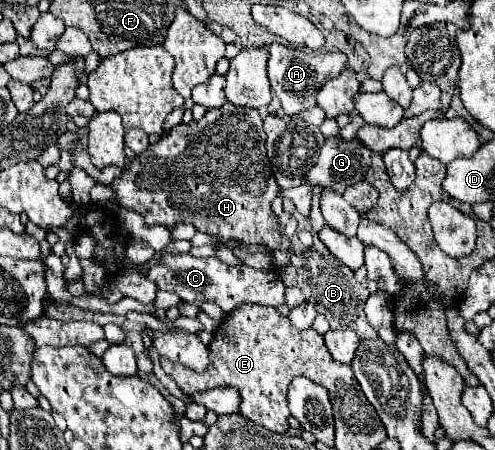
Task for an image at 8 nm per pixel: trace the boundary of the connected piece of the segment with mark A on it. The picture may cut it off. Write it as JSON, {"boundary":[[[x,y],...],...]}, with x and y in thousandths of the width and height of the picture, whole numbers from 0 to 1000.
{"boundary":[[[554,93],[541,116],[541,173],[549,187],[549,204],[566,218],[570,240],[582,258],[594,258],[606,244],[634,236],[634,213],[642,196],[651,196],[651,187],[659,187],[667,173],[683,169],[699,151],[699,124],[691,116],[622,116],[562,93]]]}

